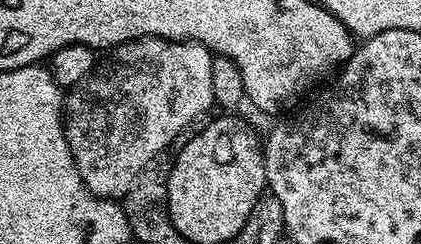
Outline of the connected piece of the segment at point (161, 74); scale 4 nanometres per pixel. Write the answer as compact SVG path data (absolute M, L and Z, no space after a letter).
M145 37L122 43L108 55L111 56L104 63L102 60L82 83L78 83L66 92L63 104L63 132L77 173L81 173L81 181L85 181L91 194L96 199L119 201L127 196L129 189L144 174L142 171L159 154L164 154L168 150L165 146L167 133L176 131L182 136L207 110L212 110L215 102L213 53L205 45L195 43L192 39Z

